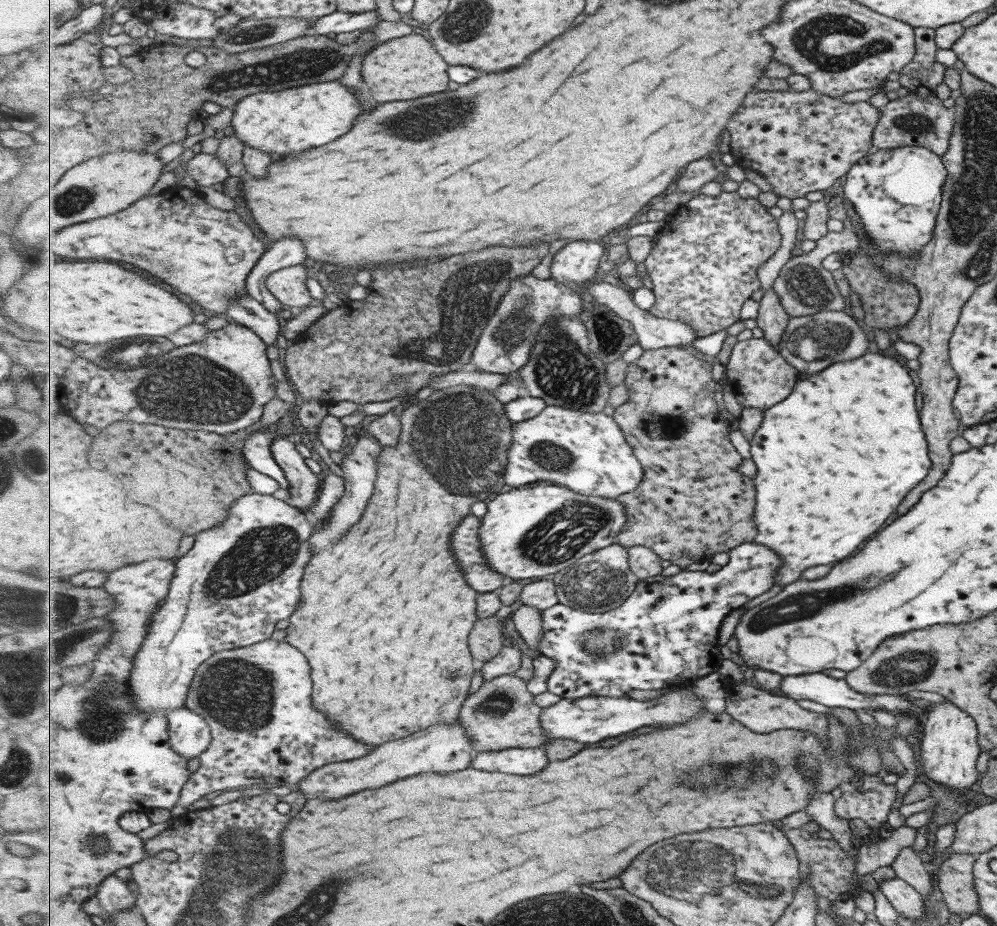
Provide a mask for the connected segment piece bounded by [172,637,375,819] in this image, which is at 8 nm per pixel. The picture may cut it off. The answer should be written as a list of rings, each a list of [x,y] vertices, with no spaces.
[[[271,637],[265,642],[215,653],[207,659],[194,677],[185,704],[207,719],[214,740],[210,748],[199,757],[200,766],[183,788],[182,799],[172,811],[172,817],[181,818],[189,812],[195,801],[213,792],[275,786],[285,782],[299,783],[328,764],[363,758],[375,750],[375,746],[359,744],[351,734],[337,728],[325,712],[313,706],[311,696],[313,680],[309,660],[301,650],[287,641]]]

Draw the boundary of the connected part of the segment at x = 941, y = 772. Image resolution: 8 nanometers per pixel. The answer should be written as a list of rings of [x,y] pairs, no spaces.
[[[947,700],[941,704],[929,704],[928,707],[927,720],[923,726],[923,738],[919,744],[921,772],[931,782],[935,782],[943,788],[949,788],[955,794],[963,794],[965,790],[973,789],[979,778],[976,769],[979,750],[976,744],[975,722]]]

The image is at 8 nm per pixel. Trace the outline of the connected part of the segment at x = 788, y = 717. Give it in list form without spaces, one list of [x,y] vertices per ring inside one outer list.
[[[722,678],[723,687],[726,695],[726,710],[739,722],[743,722],[747,728],[751,728],[753,732],[775,732],[777,728],[789,728],[792,730],[801,730],[812,733],[817,741],[826,742],[828,732],[826,714],[816,714],[809,712],[805,708],[801,708],[795,700],[786,697],[785,695],[773,695],[765,690],[755,688],[749,681],[733,682],[728,678]]]

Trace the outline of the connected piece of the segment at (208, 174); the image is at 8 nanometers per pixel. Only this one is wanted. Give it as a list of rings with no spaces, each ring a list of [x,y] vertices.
[[[197,153],[188,160],[185,172],[199,188],[223,182],[229,176],[227,167],[217,153]]]

